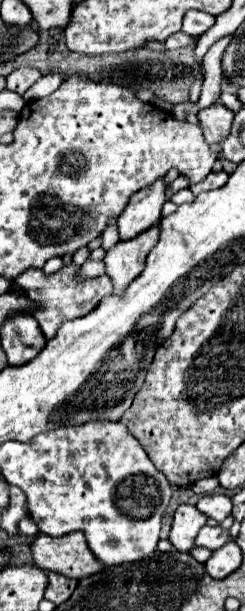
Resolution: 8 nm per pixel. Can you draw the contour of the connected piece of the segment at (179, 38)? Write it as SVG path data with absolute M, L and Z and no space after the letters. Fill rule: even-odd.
M178 32L166 40L166 48L184 48L184 46L192 46L192 44L196 44L196 40L184 32Z

